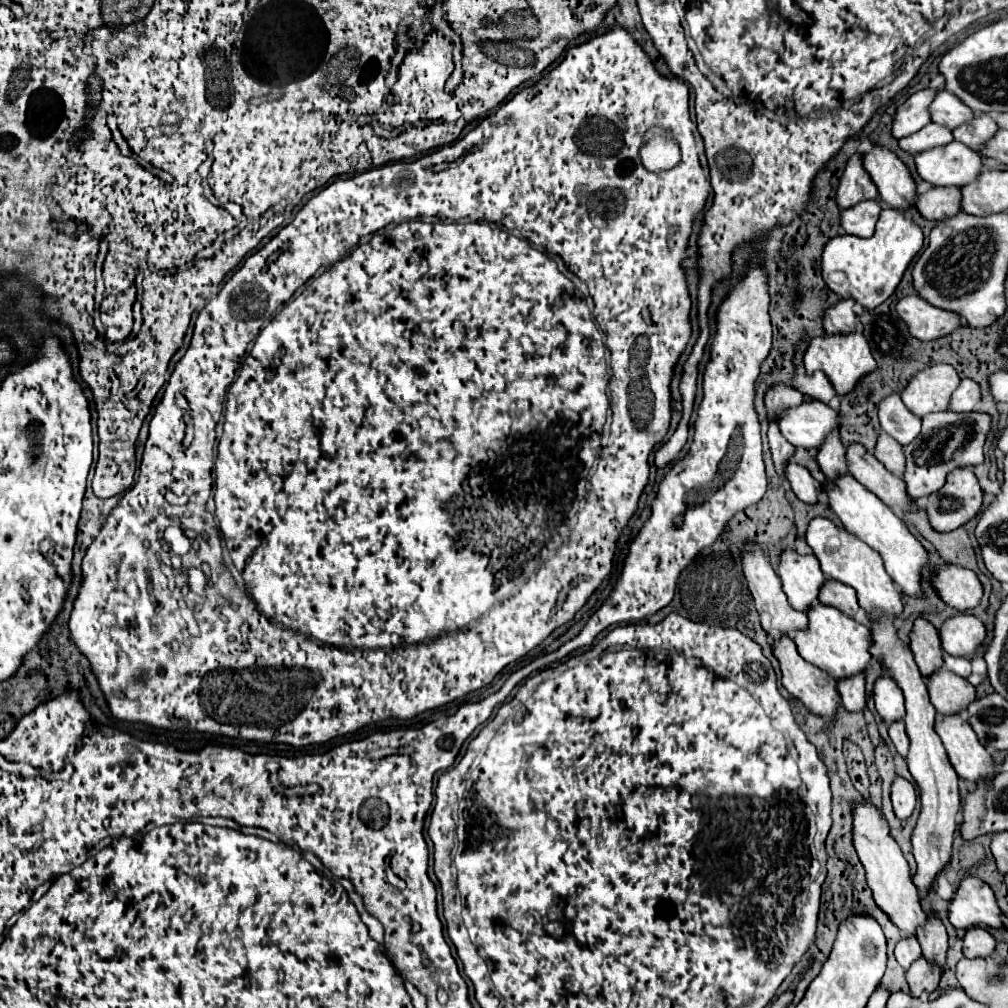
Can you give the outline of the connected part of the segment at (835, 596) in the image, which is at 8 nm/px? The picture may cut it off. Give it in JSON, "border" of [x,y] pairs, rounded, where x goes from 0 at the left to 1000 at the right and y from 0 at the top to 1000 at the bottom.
{"border":[[[819,575],[815,585],[813,585],[813,591],[812,595],[815,599],[821,599],[829,605],[833,605],[835,609],[839,611],[845,611],[851,607],[851,593],[849,593],[849,587],[845,585],[845,581],[839,581],[839,579],[833,579],[829,575]]]}

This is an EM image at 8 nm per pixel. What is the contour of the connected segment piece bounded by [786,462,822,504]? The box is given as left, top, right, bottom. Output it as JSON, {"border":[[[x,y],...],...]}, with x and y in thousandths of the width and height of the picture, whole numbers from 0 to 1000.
{"border":[[[784,458],[780,464],[782,464],[780,468],[782,468],[782,476],[784,476],[784,480],[786,480],[788,490],[790,490],[796,498],[808,500],[812,488],[815,486],[815,480],[813,480],[800,464],[792,462],[790,458]]]}

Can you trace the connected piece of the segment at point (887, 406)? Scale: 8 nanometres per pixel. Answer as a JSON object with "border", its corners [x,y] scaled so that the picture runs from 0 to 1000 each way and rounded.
{"border":[[[885,391],[873,399],[871,415],[875,427],[889,435],[895,442],[903,440],[913,431],[913,415],[901,409],[893,391]]]}

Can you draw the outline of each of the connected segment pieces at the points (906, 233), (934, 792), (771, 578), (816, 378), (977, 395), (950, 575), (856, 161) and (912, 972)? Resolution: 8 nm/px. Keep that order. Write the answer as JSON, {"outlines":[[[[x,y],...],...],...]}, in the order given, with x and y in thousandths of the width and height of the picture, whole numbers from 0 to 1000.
{"outlines":[[[[875,208],[869,230],[863,236],[849,236],[843,232],[825,236],[815,252],[817,280],[834,296],[847,296],[857,306],[873,304],[895,278],[897,268],[905,256],[915,248],[915,228],[893,208]]],[[[873,613],[871,617],[865,617],[865,633],[867,641],[863,643],[867,653],[873,653],[883,665],[889,679],[895,683],[899,692],[899,728],[903,732],[903,746],[899,750],[903,768],[909,774],[909,780],[913,784],[913,812],[905,827],[905,847],[911,857],[911,865],[907,869],[907,877],[911,883],[921,885],[925,879],[927,869],[935,863],[937,857],[942,855],[944,849],[944,831],[952,813],[952,784],[950,784],[950,768],[946,766],[944,758],[940,756],[940,748],[927,726],[927,712],[929,704],[921,692],[921,683],[913,671],[913,665],[907,657],[905,647],[891,635],[889,621],[883,613]]],[[[742,542],[742,548],[738,550],[736,563],[738,563],[740,577],[742,577],[742,585],[744,585],[746,593],[748,593],[750,605],[752,605],[752,609],[754,609],[754,619],[756,619],[756,623],[762,627],[762,633],[764,633],[764,635],[770,637],[770,633],[776,633],[776,631],[788,633],[788,629],[790,629],[792,625],[800,625],[800,621],[802,621],[802,611],[800,611],[798,607],[790,607],[790,605],[782,599],[780,589],[776,587],[772,569],[766,565],[764,556],[758,552],[758,548],[756,548],[752,542]]],[[[800,339],[794,343],[794,349],[790,351],[790,363],[792,363],[792,367],[790,367],[790,373],[788,373],[788,385],[790,387],[794,387],[796,391],[802,391],[802,393],[808,393],[810,397],[813,397],[813,399],[823,399],[827,393],[829,393],[829,389],[827,389],[827,385],[825,385],[825,381],[823,381],[823,377],[815,371],[815,369],[810,369],[810,371],[806,371],[806,373],[802,373],[800,369],[798,369],[798,363],[796,363],[796,353],[798,353],[798,349],[800,349]]],[[[954,375],[950,387],[944,391],[942,407],[944,409],[962,409],[968,407],[974,399],[974,385],[964,375]]],[[[938,560],[933,563],[927,562],[927,567],[929,569],[925,571],[925,577],[940,601],[952,607],[960,607],[972,599],[976,583],[964,565],[948,560]]],[[[849,151],[839,163],[839,169],[831,185],[831,194],[829,194],[833,206],[845,206],[855,198],[865,198],[871,194],[869,183],[865,181],[863,173],[857,169],[855,159],[857,159],[855,153]]],[[[913,948],[913,952],[909,952],[903,962],[899,964],[899,972],[903,976],[905,988],[915,988],[915,986],[923,986],[925,982],[931,980],[935,966],[929,966],[929,962],[925,962],[925,958],[921,958],[921,954],[917,954],[917,948]]]]}

